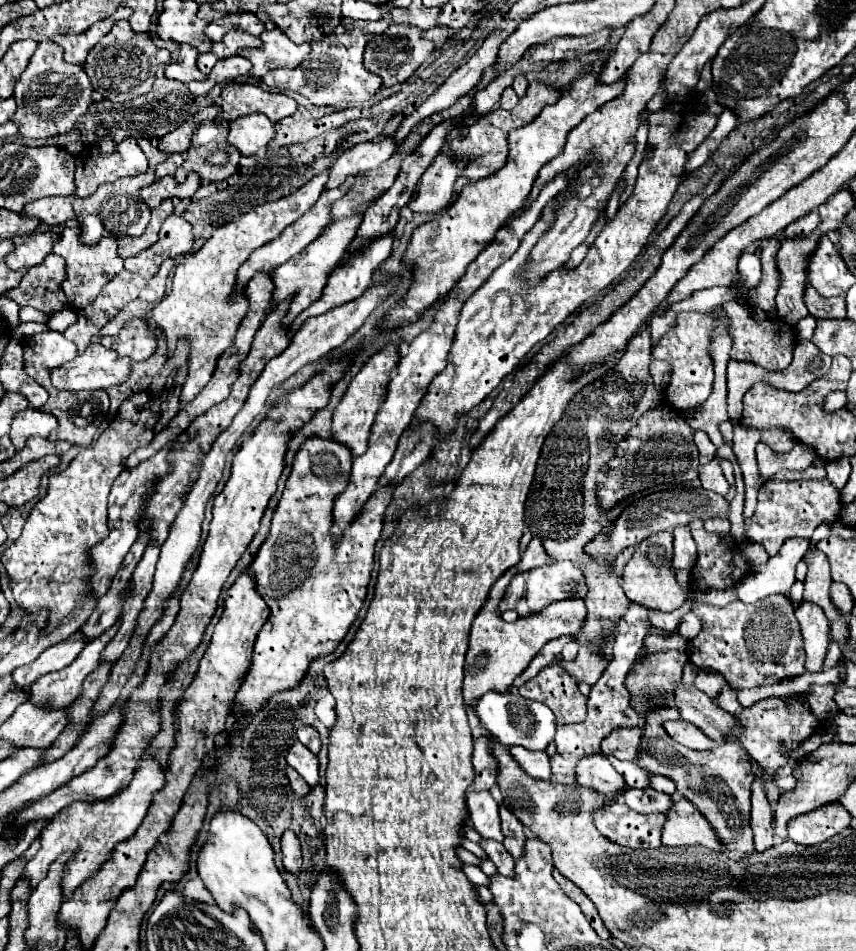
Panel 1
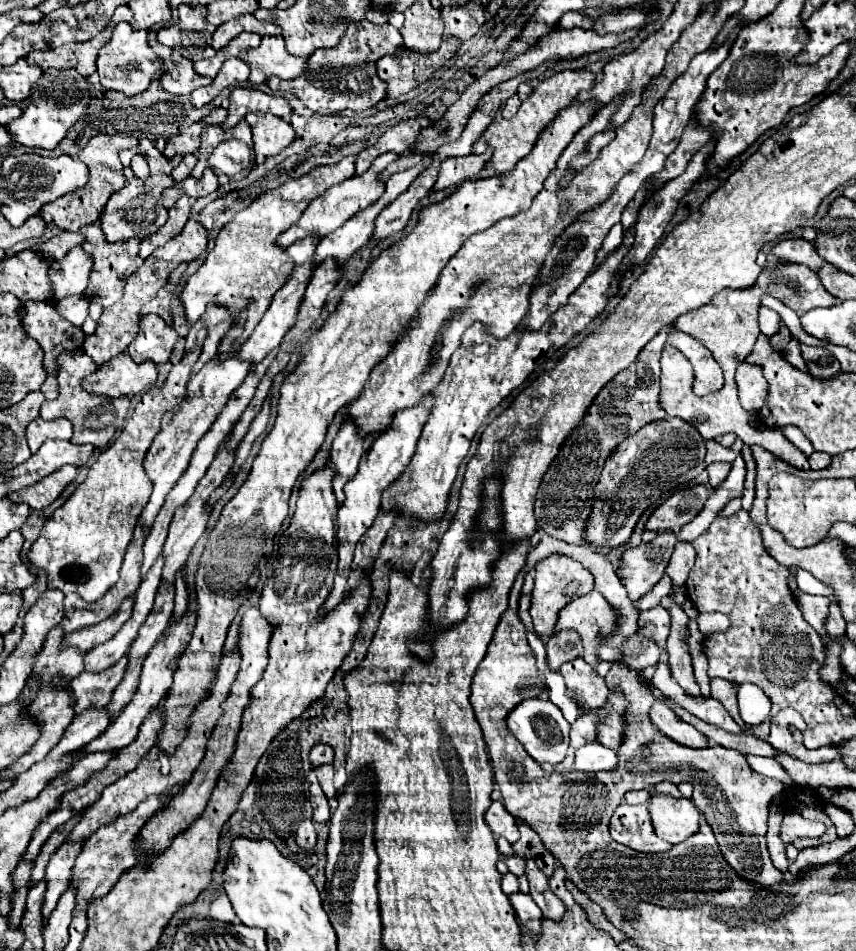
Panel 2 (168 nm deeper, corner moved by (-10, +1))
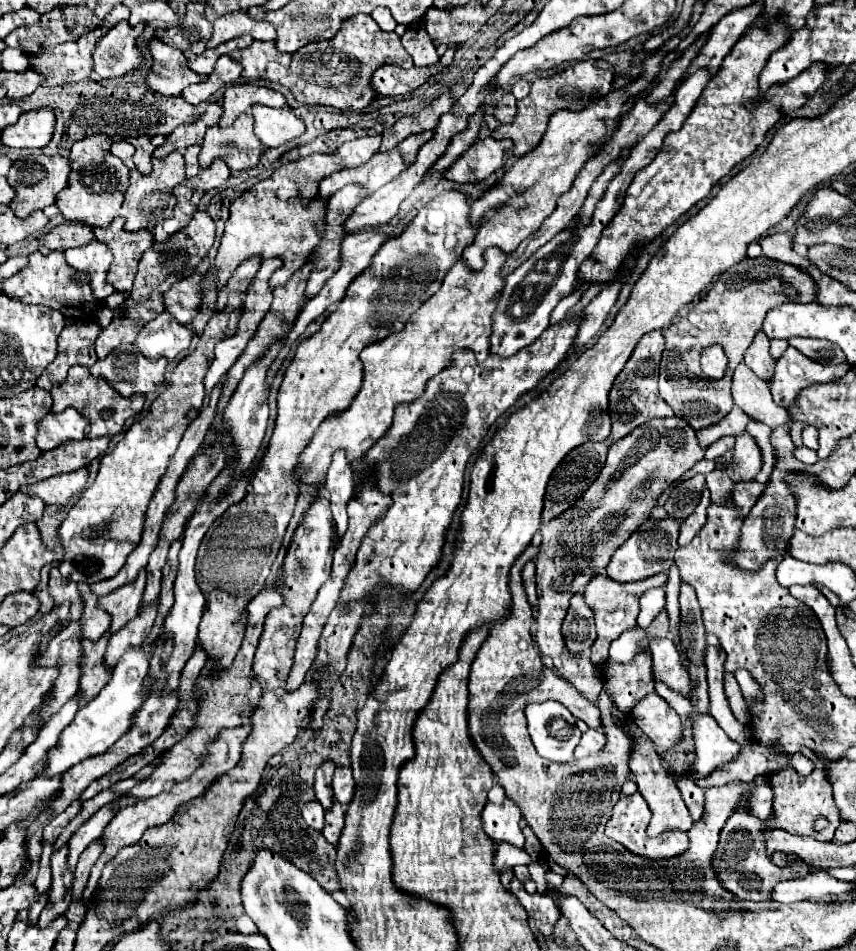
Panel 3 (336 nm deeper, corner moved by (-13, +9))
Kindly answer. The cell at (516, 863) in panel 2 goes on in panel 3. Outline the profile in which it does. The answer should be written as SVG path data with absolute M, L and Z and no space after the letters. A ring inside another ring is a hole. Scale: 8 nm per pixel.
M531 862L529 865L527 865L527 868L531 875L531 879L535 881L536 884L538 884L537 892L541 895L545 895L547 891L546 880L545 880L546 875L545 869L537 862L535 863Z

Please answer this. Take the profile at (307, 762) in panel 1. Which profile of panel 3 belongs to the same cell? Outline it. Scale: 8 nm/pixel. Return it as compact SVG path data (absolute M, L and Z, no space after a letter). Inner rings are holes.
M337 767L335 777L333 777L333 791L335 799L343 805L349 805L355 793L355 779L349 767Z

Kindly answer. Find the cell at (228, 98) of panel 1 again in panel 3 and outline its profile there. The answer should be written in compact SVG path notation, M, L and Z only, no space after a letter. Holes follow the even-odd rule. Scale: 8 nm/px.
M231 85L223 97L223 115L219 127L229 127L241 113L247 113L255 103L267 107L283 107L285 97L279 91L257 85Z

